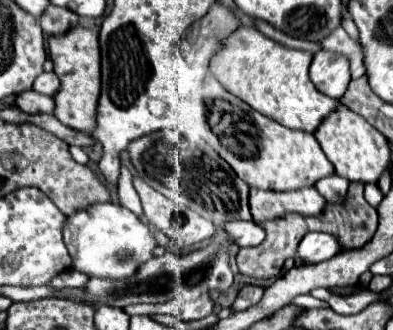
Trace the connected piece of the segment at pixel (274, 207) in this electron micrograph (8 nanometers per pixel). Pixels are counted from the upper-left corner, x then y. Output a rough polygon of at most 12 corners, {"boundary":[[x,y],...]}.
{"boundary":[[250,188],[256,224],[322,214],[324,196],[316,188],[266,192]]}

